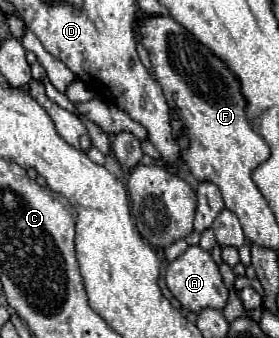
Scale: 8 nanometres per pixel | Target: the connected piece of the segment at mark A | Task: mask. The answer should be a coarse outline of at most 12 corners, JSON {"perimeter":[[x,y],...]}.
{"perimeter":[[188,246],[166,268],[172,296],[196,314],[222,310],[228,290],[216,262]]}

